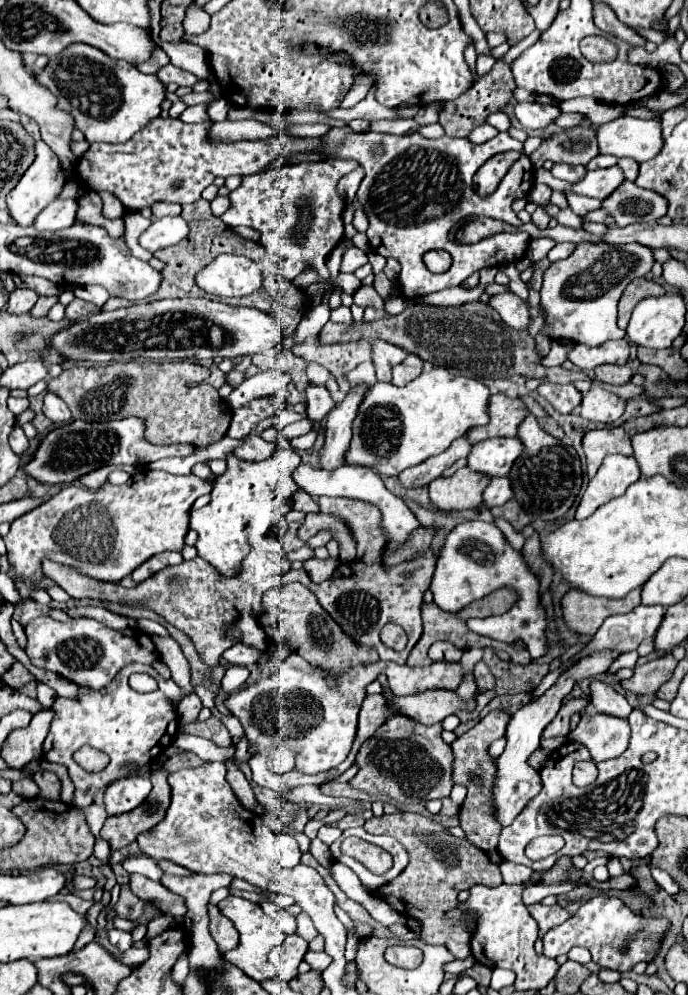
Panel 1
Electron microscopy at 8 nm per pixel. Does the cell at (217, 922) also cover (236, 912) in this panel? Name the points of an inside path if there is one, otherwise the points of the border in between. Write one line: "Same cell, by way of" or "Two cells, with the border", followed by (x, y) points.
Two cells, with the border (218, 906), (223, 916), (232, 921), (239, 933), (238, 946), (225, 952), (223, 956)

